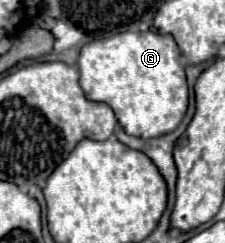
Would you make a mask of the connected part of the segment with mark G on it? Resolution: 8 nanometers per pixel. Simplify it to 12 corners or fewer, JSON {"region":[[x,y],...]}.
{"region":[[172,35],[86,43],[80,85],[128,135],[174,131],[188,109]]}

